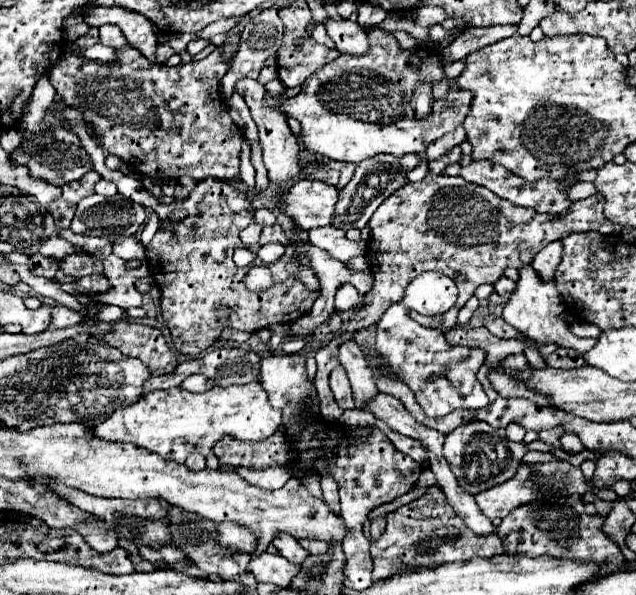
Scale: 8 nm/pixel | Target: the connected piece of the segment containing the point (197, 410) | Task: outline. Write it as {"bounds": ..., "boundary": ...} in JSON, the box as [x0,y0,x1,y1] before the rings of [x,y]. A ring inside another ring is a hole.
{"bounds":[92,381,282,463],"boundary":[[[252,381],[240,387],[214,387],[206,393],[190,393],[182,387],[150,391],[142,395],[138,403],[116,409],[112,415],[108,415],[108,419],[92,427],[92,437],[116,443],[134,443],[136,447],[162,455],[162,459],[184,463],[194,451],[208,455],[224,433],[230,433],[238,439],[260,441],[276,433],[280,423],[282,413],[268,403],[262,385]]]}

